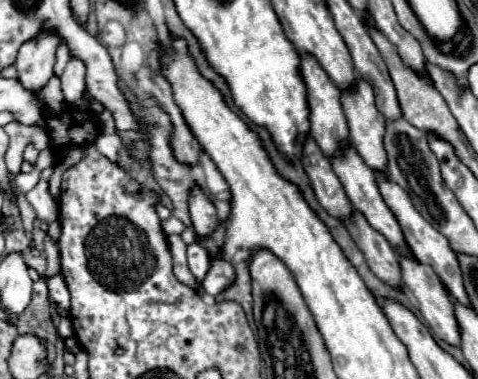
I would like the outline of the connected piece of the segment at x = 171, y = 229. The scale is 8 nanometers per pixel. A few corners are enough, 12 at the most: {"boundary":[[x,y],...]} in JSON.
{"boundary":[[177,217],[161,221],[163,233],[173,235],[181,233],[185,225]]}

